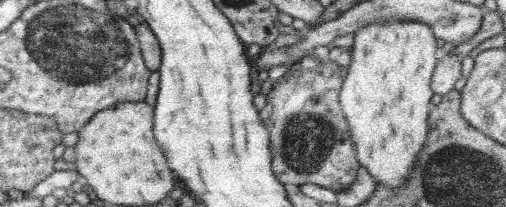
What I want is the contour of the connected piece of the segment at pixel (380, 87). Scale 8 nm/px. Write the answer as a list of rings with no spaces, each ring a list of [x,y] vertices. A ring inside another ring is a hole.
[[[385,21],[364,24],[357,32],[354,32],[354,41],[351,54],[351,65],[348,67],[348,74],[343,81],[342,90],[340,91],[340,106],[349,126],[349,134],[357,160],[363,165],[368,173],[376,180],[377,184],[389,187],[390,189],[401,186],[408,178],[409,174],[414,171],[414,162],[418,157],[420,150],[427,142],[427,134],[429,134],[429,112],[431,110],[431,98],[435,95],[431,91],[431,81],[436,68],[437,60],[435,57],[437,52],[436,36],[433,31],[419,21]]]

